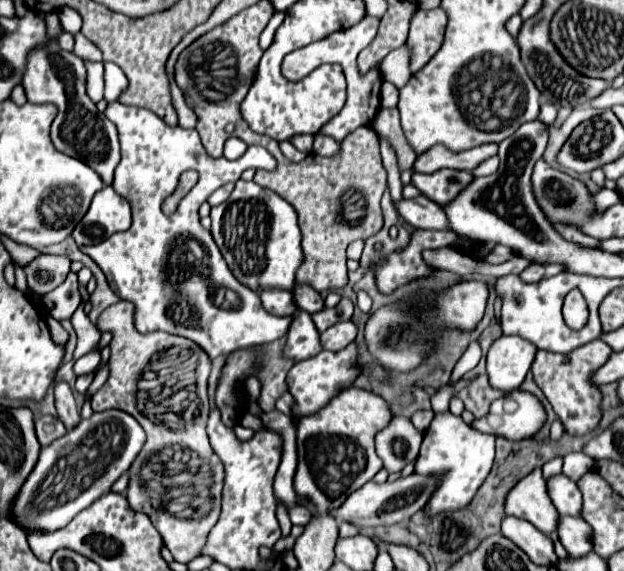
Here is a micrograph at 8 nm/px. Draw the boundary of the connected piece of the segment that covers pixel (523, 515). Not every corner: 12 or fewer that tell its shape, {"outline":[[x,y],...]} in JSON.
{"outline":[[540,469],[508,491],[506,515],[530,521],[546,535],[558,511],[546,499]]}

